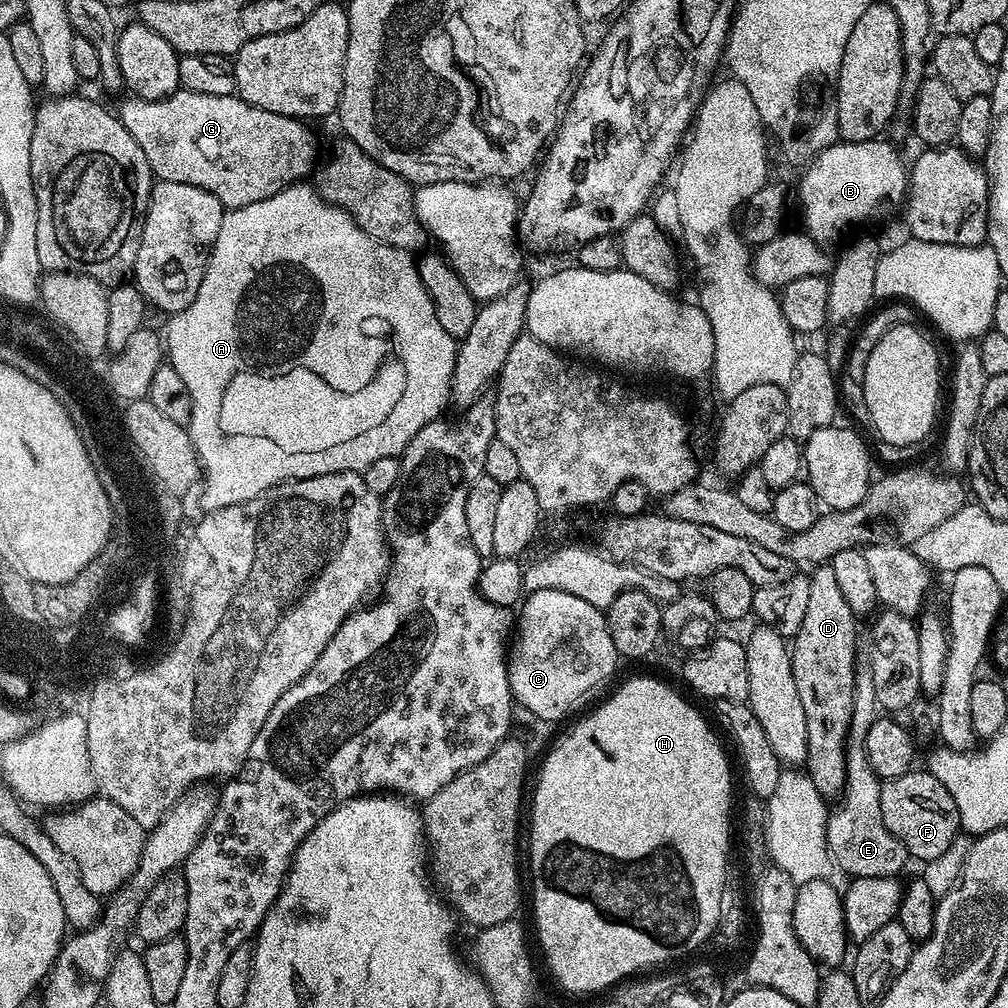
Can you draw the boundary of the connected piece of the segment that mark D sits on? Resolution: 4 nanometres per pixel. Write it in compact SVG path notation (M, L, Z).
M831 563L817 564L808 576L810 582L810 599L806 605L806 618L798 626L796 635L791 637L792 669L794 686L798 686L798 699L805 711L807 758L804 770L825 799L839 797L845 786L845 758L850 718L854 710L855 668L858 642L856 642L856 623L858 617L850 610L842 590L838 587Z

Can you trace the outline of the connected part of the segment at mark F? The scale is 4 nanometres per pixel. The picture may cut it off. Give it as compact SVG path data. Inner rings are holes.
M913 770L881 783L881 813L886 828L907 850L913 861L939 858L961 835L959 814L946 787L927 770Z

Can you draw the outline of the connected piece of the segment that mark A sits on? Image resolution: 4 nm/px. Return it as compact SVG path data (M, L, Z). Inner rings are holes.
M308 182L291 184L262 202L250 202L250 206L225 211L194 302L182 312L171 313L167 320L166 360L178 370L182 382L186 382L186 390L190 390L192 417L186 427L202 469L200 500L208 510L241 504L283 480L301 480L335 472L363 474L366 466L379 459L403 454L418 430L431 420L441 419L443 412L440 411L450 404L458 341L446 334L438 322L434 302L430 302L430 294L426 294L426 286L422 286L413 253L379 244L356 225L349 212L326 203Z

